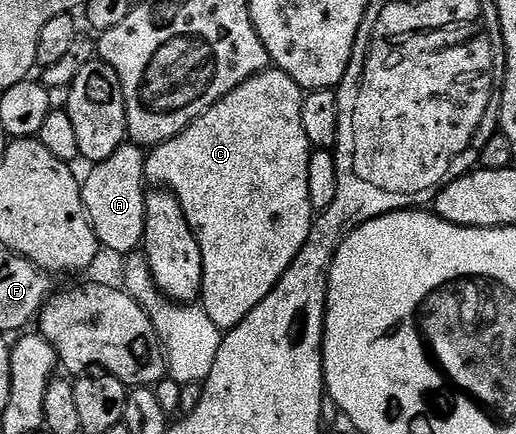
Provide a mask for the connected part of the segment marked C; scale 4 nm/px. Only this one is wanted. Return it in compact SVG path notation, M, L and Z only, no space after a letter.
M270 66L265 71L247 78L247 82L235 86L235 90L231 90L231 94L227 94L219 102L215 102L215 106L208 108L203 115L195 118L195 122L191 122L179 134L175 134L175 138L158 144L145 157L146 181L150 185L160 186L162 189L173 192L175 198L179 198L179 206L183 206L183 214L199 242L199 250L203 254L203 286L201 287L199 304L205 309L207 318L211 318L211 322L215 322L215 326L219 329L228 330L234 328L239 322L243 322L243 318L247 318L247 314L251 314L251 310L255 310L255 306L259 306L259 302L263 302L263 298L267 298L267 294L271 294L271 290L279 282L279 278L283 278L283 274L287 274L287 266L291 266L291 262L295 262L299 250L303 250L303 242L307 242L307 234L315 219L315 209L311 202L311 190L307 178L311 145L307 138L307 130L303 130L301 111L304 101L305 96L301 87L288 74L280 72L275 66Z

